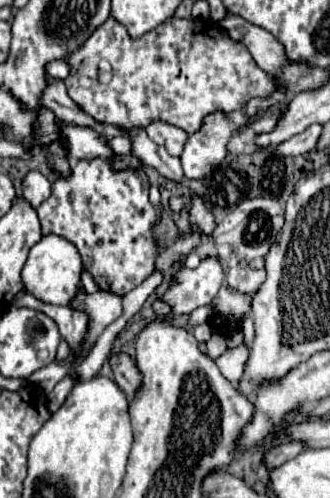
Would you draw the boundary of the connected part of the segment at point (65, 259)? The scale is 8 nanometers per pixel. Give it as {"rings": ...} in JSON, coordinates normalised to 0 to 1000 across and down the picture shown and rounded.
{"rings":[[[148,472],[148,476],[130,476],[88,504],[88,520],[64,544],[64,560],[70,560],[76,584],[112,596],[118,604],[155,608],[155,612],[209,612],[245,580],[245,560],[239,560],[245,544],[252,544],[252,532],[245,532],[233,496],[197,484],[191,476]]]}

